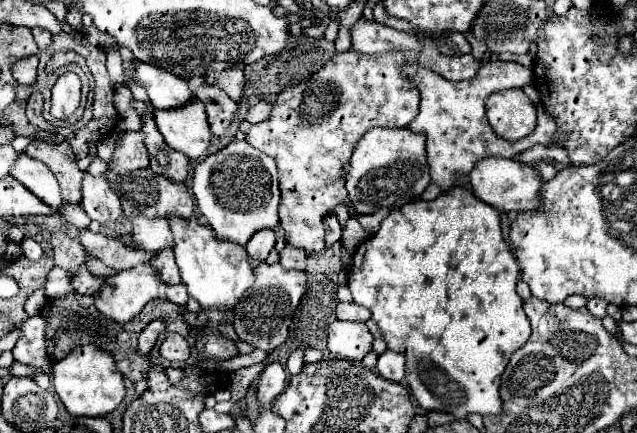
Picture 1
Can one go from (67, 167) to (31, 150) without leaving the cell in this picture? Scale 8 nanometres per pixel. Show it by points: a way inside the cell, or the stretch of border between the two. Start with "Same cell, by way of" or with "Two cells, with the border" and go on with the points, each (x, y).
Same cell, by way of (37, 154)

